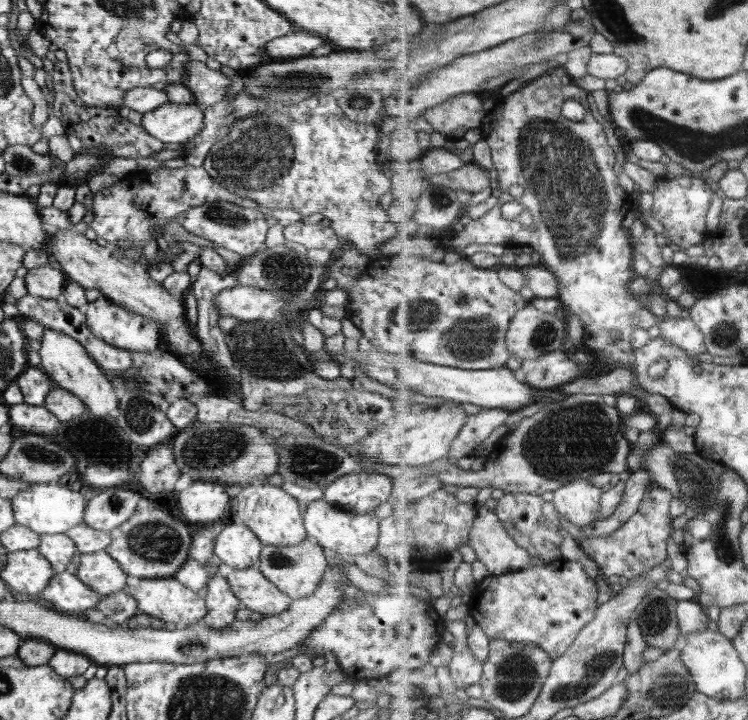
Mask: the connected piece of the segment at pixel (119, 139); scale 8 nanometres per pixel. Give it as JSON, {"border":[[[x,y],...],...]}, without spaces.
{"border":[[[54,62],[52,68],[52,82],[54,83],[54,101],[50,114],[60,120],[67,135],[75,135],[81,140],[81,151],[92,148],[105,148],[110,157],[144,158],[161,151],[165,143],[154,138],[141,125],[130,122],[126,116],[117,113],[110,107],[98,109],[82,102],[74,88],[72,70],[67,62]]]}

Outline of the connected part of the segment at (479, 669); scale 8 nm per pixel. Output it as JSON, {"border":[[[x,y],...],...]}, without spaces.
{"border":[[[465,619],[449,621],[448,630],[455,637],[455,657],[449,668],[456,686],[465,689],[472,684],[480,684],[485,675],[485,662],[471,647],[468,622]]]}

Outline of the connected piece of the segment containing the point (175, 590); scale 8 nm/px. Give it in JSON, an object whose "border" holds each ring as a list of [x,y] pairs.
{"border":[[[174,577],[163,579],[141,579],[135,583],[130,582],[126,592],[136,599],[137,606],[146,614],[160,618],[164,622],[174,622],[178,627],[199,624],[207,615],[208,609],[204,597],[197,591],[184,586]]]}

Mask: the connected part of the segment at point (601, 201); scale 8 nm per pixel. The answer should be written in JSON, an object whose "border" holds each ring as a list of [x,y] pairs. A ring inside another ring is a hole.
{"border":[[[548,74],[528,82],[516,92],[509,95],[505,101],[496,106],[489,118],[485,119],[482,130],[484,138],[491,146],[494,165],[498,169],[501,188],[501,204],[482,219],[473,219],[462,231],[453,233],[452,246],[456,252],[462,252],[470,244],[528,244],[541,252],[545,258],[545,266],[559,276],[562,284],[562,298],[560,299],[574,314],[581,317],[585,325],[586,335],[584,343],[592,351],[602,354],[612,366],[624,364],[625,367],[636,368],[638,357],[636,344],[632,342],[634,332],[638,329],[649,329],[658,326],[662,335],[678,344],[678,347],[686,349],[692,356],[708,353],[706,346],[706,334],[700,328],[696,320],[692,318],[662,318],[654,312],[650,305],[646,304],[638,295],[632,292],[630,284],[636,279],[638,272],[634,270],[634,258],[636,258],[636,245],[630,231],[624,226],[624,220],[628,216],[628,208],[634,206],[633,194],[623,184],[620,184],[620,176],[616,170],[618,154],[614,146],[610,144],[610,138],[604,130],[604,124],[593,119],[590,103],[590,92],[578,84],[571,83],[558,87],[554,84],[554,78]],[[540,88],[547,88],[550,98],[542,102],[538,100],[536,92]],[[575,99],[582,103],[588,110],[585,119],[581,121],[570,120],[562,114],[562,108],[566,100]],[[521,184],[526,190],[526,195],[516,198],[510,194],[510,186]],[[506,202],[523,202],[534,213],[537,229],[529,227],[522,222],[510,222],[503,213],[502,205]],[[632,316],[640,318],[641,323],[634,324]],[[614,331],[622,331],[622,337],[616,341]]]}

